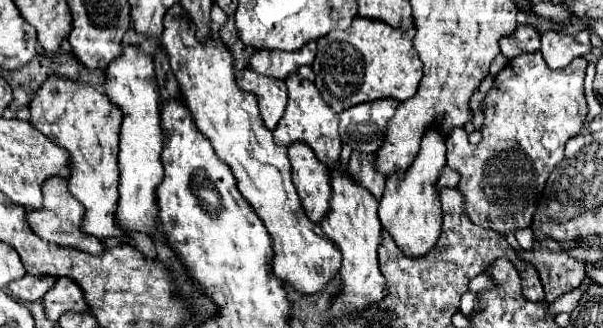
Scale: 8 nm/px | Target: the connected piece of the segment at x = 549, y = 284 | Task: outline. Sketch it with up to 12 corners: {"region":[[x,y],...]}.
{"region":[[546,247],[516,251],[532,263],[548,303],[584,281],[586,261]]}

